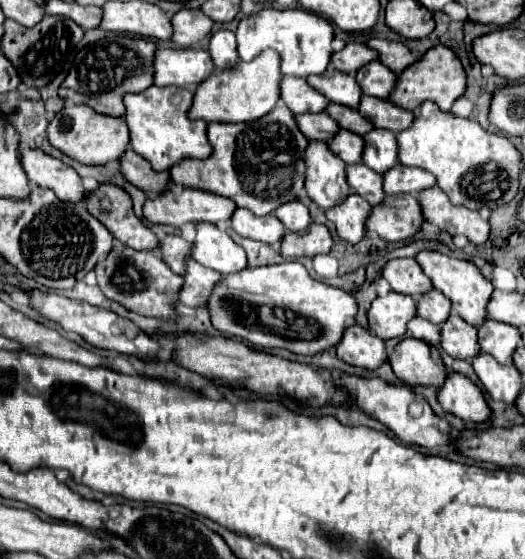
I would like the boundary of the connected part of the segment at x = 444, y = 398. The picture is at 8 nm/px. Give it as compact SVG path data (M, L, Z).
M456 372L446 376L444 386L438 390L438 400L446 412L452 412L464 422L482 424L492 420L492 410L482 390L466 376L460 376Z

